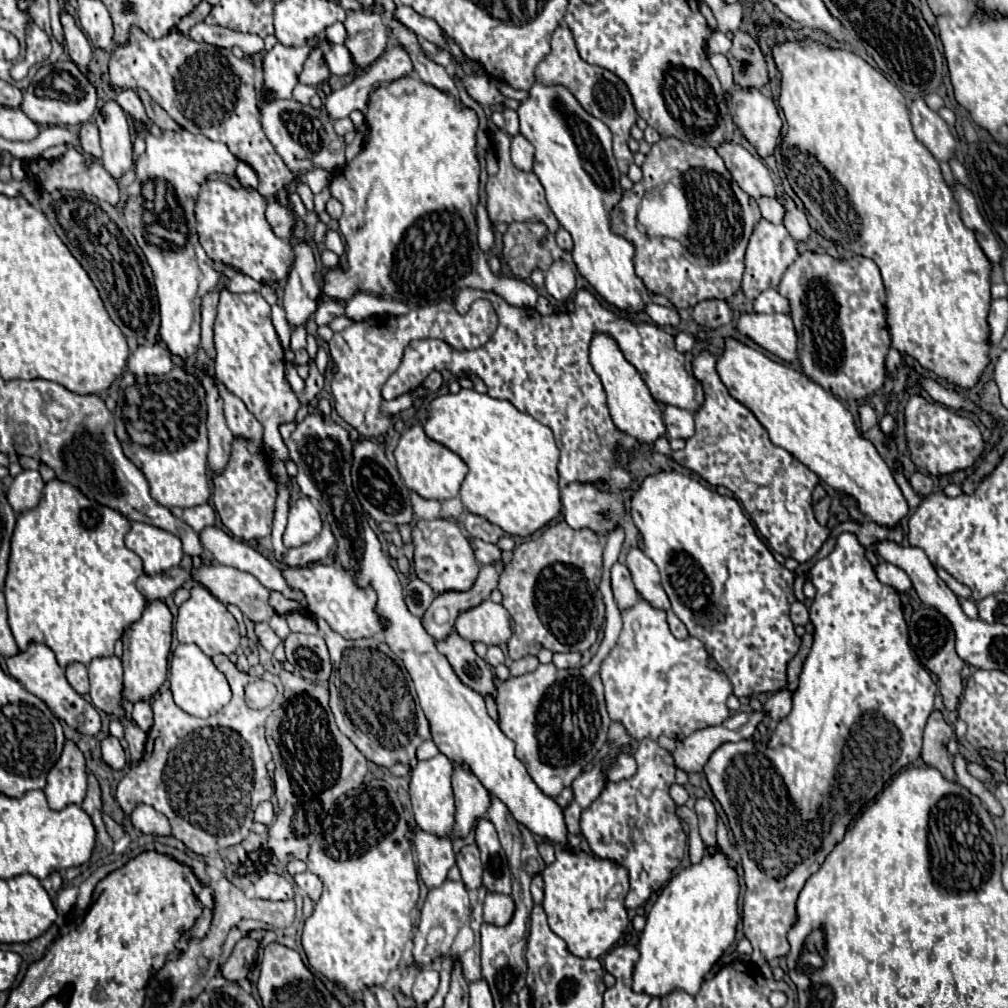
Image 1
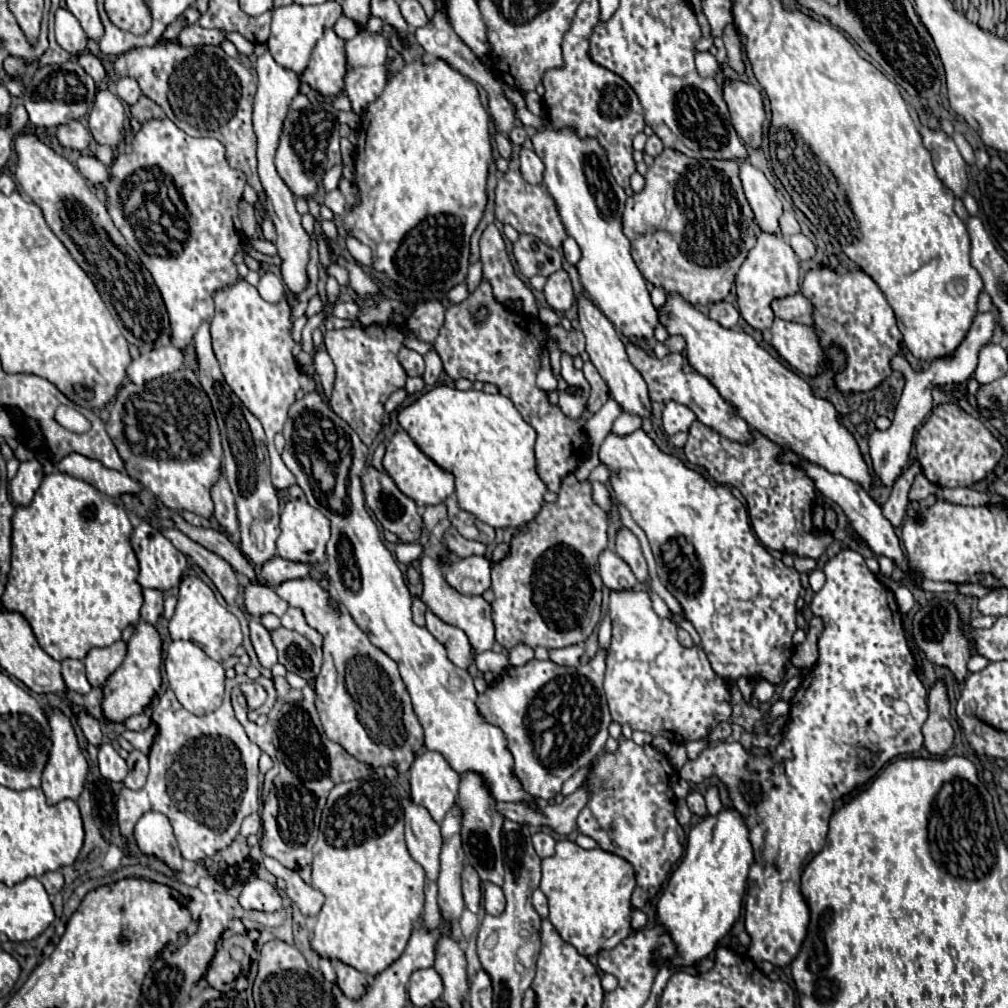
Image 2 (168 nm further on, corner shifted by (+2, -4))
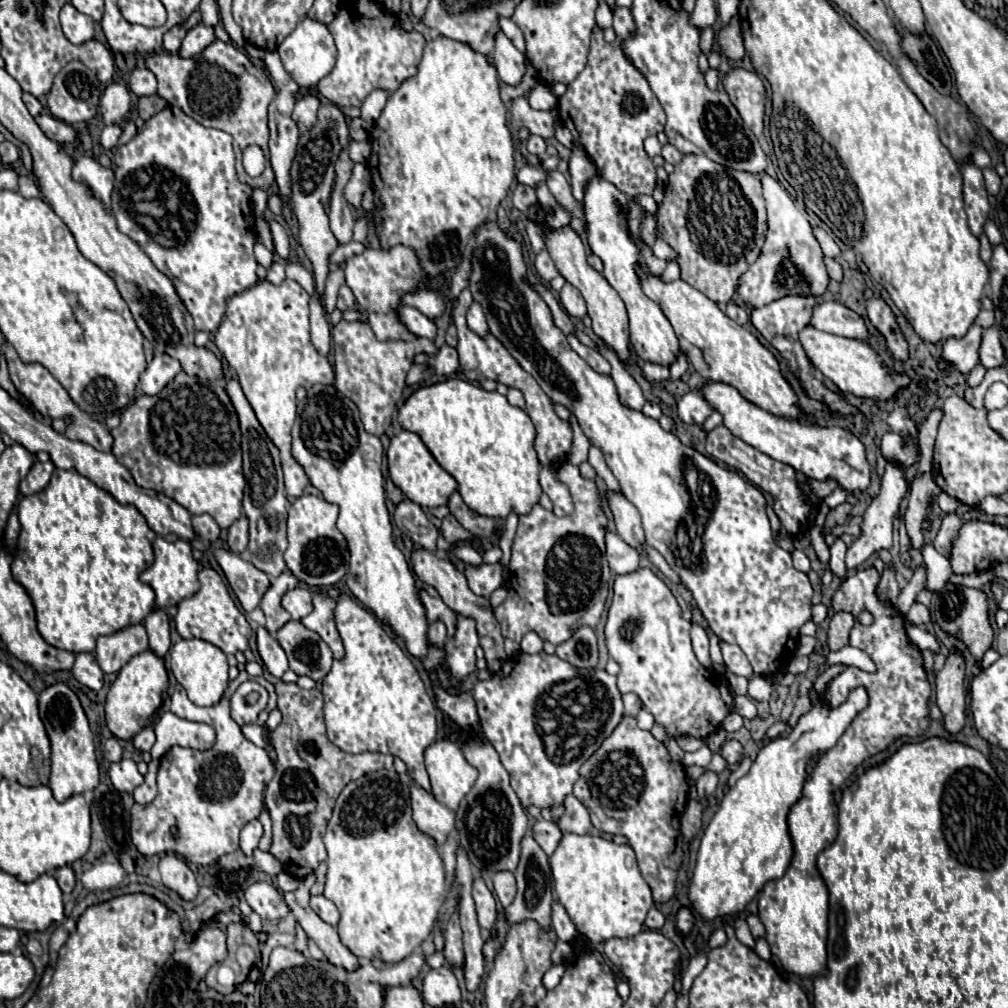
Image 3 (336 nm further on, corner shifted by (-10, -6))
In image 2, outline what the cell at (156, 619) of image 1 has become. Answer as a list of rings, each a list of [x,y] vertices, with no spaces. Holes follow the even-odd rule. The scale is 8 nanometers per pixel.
[[[146,621],[136,623],[134,633],[128,641],[128,653],[126,659],[122,661],[122,665],[110,675],[110,679],[104,685],[104,715],[110,721],[126,721],[132,715],[142,713],[150,701],[154,699],[154,695],[158,693],[160,685],[162,685],[162,673],[160,673],[160,665],[162,665],[162,639],[160,633],[154,625],[148,625]]]

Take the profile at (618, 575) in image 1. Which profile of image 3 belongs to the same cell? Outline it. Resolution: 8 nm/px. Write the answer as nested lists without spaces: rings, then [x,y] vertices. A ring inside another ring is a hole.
[[[606,529],[606,559],[610,563],[610,569],[616,575],[622,575],[638,569],[640,555],[634,547],[628,547],[628,543],[624,543],[618,533]]]

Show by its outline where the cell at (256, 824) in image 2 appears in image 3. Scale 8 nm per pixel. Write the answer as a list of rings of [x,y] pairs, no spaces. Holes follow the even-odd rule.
[[[258,819],[244,825],[244,829],[240,831],[240,849],[244,851],[244,855],[252,857],[252,851],[258,847],[262,833],[264,833],[264,829],[262,829],[262,823]]]

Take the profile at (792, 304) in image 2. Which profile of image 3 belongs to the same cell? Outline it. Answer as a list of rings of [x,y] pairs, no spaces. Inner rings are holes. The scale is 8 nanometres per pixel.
[[[836,301],[820,303],[814,307],[812,327],[832,333],[832,335],[848,337],[848,339],[862,339],[862,341],[870,339],[870,331],[864,319],[852,309],[848,309],[846,305],[836,303]]]

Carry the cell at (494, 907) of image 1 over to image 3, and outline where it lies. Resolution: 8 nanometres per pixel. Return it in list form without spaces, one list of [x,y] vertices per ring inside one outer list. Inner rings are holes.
[[[498,871],[494,873],[494,889],[496,889],[496,895],[502,903],[502,907],[508,907],[516,895],[516,879],[514,879],[514,873],[512,871]]]

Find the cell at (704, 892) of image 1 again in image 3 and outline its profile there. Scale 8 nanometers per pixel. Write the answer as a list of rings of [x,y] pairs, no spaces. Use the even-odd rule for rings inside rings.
[[[856,687],[840,707],[828,707],[822,701],[802,715],[786,737],[768,741],[756,755],[750,771],[724,795],[716,815],[708,823],[698,861],[690,883],[690,901],[704,919],[736,915],[770,879],[780,879],[792,861],[792,837],[788,831],[788,811],[802,797],[806,767],[814,755],[836,745],[852,719],[868,707],[868,691]]]

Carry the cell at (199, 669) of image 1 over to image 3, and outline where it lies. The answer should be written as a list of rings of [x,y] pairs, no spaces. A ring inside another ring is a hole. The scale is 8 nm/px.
[[[182,639],[170,649],[170,669],[176,681],[186,689],[192,703],[200,707],[216,705],[228,687],[226,653],[204,639]]]

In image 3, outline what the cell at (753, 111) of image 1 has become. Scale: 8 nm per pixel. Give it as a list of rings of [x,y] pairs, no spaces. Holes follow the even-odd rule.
[[[732,67],[722,77],[722,85],[728,97],[732,99],[732,105],[744,119],[744,123],[754,131],[754,135],[760,137],[764,129],[764,101],[766,101],[766,89],[762,79],[754,71]]]

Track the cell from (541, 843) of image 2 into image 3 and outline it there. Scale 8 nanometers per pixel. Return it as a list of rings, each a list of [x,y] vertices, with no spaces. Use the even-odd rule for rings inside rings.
[[[538,819],[530,833],[532,833],[534,841],[544,849],[546,855],[554,853],[554,849],[560,843],[560,837],[562,837],[562,831],[558,829],[558,825],[554,821],[546,821],[546,819]]]

